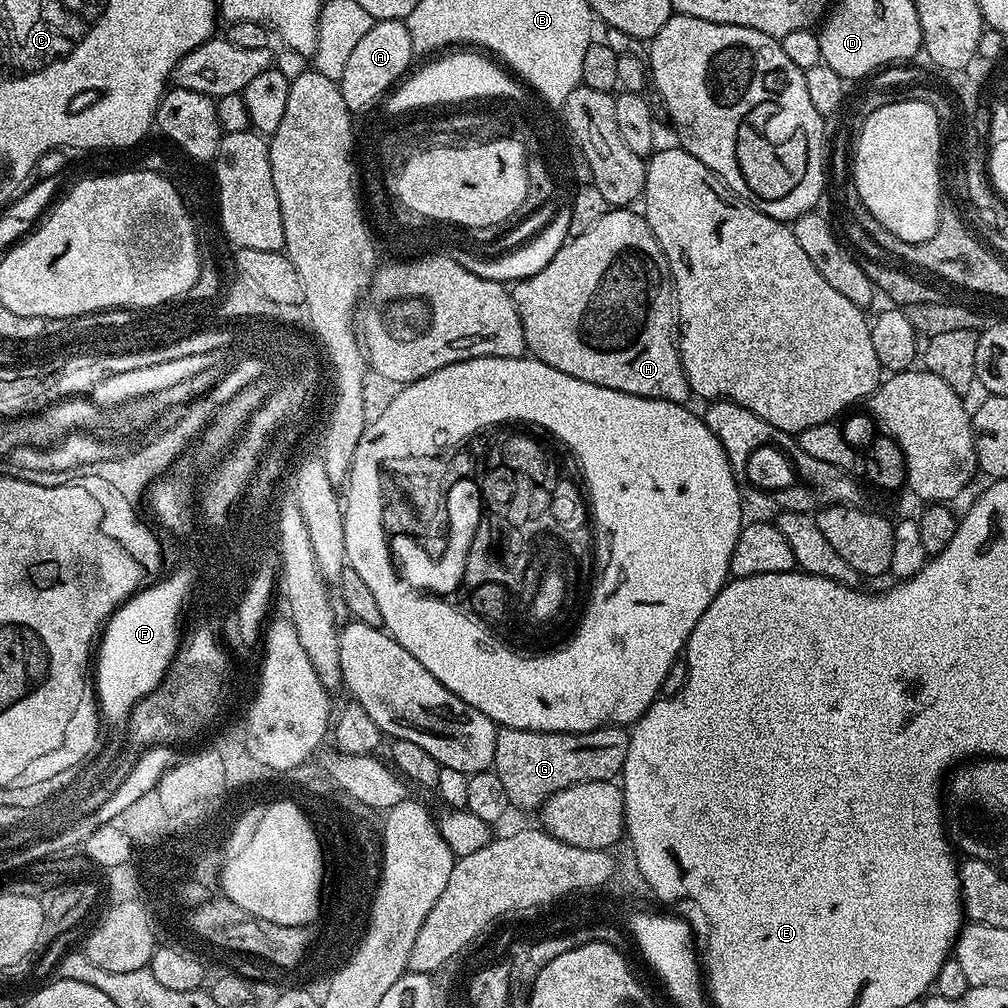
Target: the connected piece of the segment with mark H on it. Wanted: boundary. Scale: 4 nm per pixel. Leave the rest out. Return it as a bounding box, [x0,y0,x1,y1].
[511,206,694,405]

